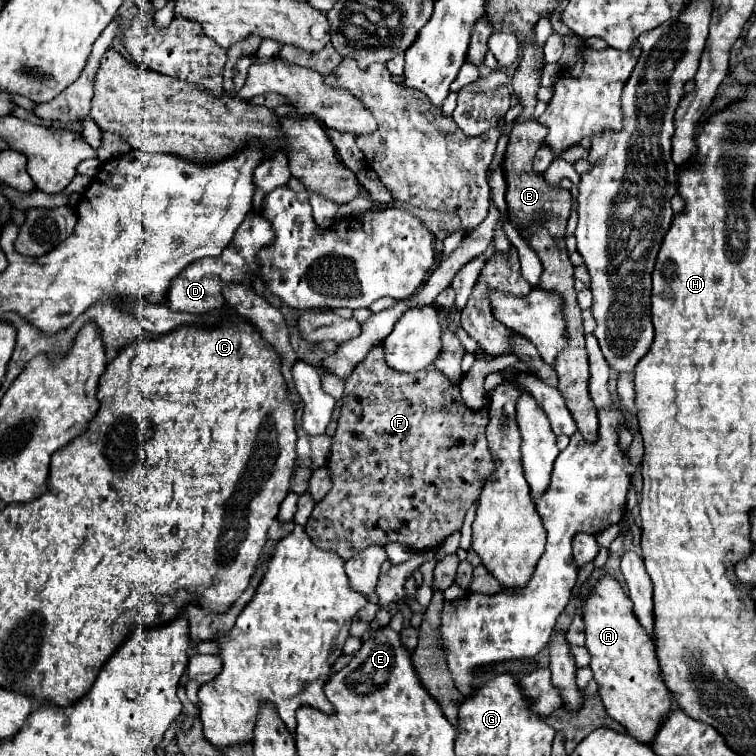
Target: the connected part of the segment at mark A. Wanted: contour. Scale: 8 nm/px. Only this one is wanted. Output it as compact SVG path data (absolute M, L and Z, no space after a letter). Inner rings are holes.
M602 575L582 599L582 617L586 625L586 649L590 653L590 669L598 683L598 693L606 713L622 723L632 737L652 743L660 721L670 711L670 691L666 689L656 647L632 613L632 601L624 593L620 581Z

